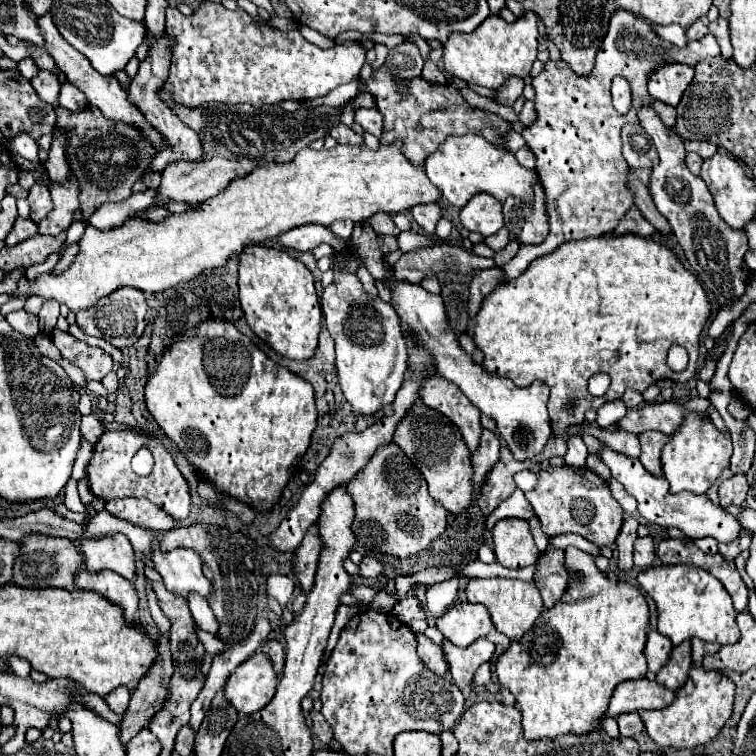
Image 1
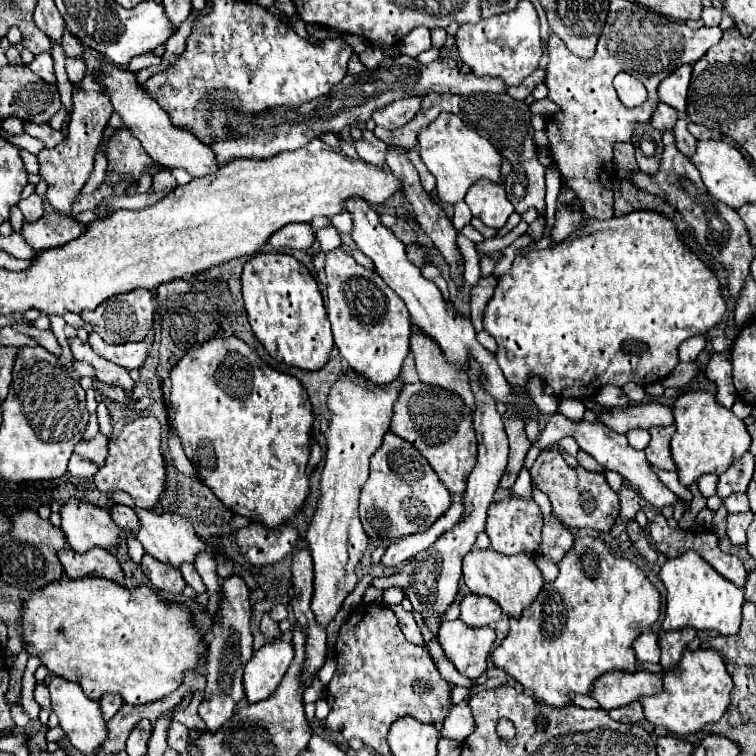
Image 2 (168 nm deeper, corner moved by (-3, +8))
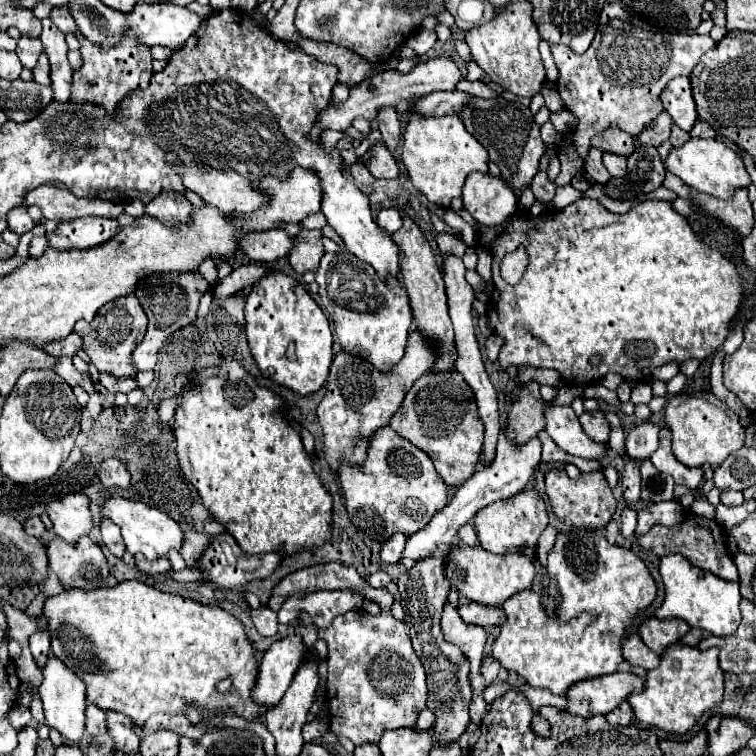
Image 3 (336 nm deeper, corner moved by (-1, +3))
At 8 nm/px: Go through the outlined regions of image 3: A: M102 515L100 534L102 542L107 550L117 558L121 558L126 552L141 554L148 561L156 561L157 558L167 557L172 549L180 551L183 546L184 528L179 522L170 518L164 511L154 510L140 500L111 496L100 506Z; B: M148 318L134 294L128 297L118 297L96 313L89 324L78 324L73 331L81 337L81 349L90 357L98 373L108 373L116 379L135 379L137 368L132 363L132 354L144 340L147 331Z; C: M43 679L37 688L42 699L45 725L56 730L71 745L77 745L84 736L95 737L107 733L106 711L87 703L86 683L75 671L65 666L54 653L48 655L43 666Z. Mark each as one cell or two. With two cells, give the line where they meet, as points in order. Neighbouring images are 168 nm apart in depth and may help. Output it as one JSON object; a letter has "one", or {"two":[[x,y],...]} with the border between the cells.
{"A":{"two":[[103,519],[108,517],[119,527],[121,538],[127,551]]},"B":"one","C":{"two":[[88,704],[84,711],[84,732],[86,734]]}}

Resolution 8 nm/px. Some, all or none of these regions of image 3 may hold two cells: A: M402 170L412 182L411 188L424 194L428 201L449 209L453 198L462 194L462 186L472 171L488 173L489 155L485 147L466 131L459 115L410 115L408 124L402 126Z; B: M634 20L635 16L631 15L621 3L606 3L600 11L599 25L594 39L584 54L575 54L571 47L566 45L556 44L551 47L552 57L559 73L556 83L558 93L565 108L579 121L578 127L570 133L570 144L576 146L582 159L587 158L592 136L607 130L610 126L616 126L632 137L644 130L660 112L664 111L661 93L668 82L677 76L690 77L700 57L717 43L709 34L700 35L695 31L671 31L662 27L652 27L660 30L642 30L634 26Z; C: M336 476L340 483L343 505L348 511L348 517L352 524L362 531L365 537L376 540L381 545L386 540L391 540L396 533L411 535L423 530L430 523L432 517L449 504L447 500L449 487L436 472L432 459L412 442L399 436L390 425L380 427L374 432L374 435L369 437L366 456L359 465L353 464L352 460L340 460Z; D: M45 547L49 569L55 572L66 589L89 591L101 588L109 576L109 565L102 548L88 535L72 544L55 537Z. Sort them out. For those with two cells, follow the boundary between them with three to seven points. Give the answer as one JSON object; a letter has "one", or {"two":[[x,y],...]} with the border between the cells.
{"A":"one","B":"one","C":"one","D":"one"}

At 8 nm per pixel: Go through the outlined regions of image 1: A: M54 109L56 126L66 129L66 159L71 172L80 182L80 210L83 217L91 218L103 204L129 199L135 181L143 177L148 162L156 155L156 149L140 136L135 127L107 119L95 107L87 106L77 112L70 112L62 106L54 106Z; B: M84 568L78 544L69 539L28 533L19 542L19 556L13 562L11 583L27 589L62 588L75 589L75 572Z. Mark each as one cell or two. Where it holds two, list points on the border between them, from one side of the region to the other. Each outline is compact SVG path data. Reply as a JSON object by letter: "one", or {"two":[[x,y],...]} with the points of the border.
{"A":"one","B":"one"}

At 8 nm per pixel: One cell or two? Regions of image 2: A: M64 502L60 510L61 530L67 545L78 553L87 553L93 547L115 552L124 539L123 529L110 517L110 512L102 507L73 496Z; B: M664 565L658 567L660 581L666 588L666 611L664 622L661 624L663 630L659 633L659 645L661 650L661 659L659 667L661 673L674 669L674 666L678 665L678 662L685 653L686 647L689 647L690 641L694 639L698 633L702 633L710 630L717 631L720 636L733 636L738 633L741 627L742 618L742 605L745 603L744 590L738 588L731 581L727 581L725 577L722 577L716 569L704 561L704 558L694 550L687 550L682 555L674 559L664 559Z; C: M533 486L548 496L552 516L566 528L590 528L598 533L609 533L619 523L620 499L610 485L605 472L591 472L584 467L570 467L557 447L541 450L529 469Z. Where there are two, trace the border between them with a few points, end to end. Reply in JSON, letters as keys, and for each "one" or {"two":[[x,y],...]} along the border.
{"A":"one","B":{"two":[[662,630],[668,631],[693,627],[698,632]]},"C":"one"}

